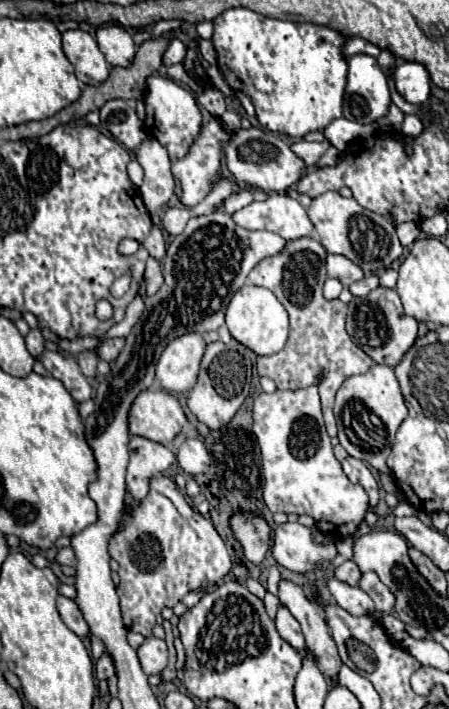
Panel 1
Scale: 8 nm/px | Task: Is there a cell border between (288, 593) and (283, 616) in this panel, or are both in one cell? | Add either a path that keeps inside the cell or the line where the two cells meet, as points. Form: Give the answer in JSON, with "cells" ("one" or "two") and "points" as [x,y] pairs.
{"cells":"two","points":[[284,606],[291,612],[291,615],[293,615],[293,617],[297,619],[299,625],[301,626],[306,641],[304,653]]}

